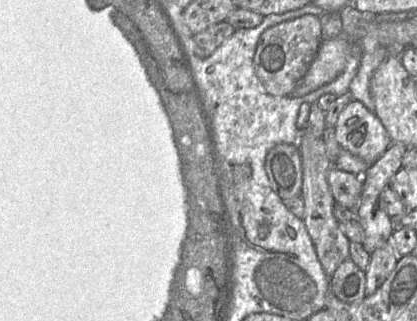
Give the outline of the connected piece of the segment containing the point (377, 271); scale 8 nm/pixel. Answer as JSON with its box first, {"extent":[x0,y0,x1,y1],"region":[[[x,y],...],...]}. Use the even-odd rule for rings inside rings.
{"extent":[366,243,399,295],"region":[[[386,243],[371,253],[366,275],[366,295],[372,295],[395,268],[399,256],[391,243]]]}

